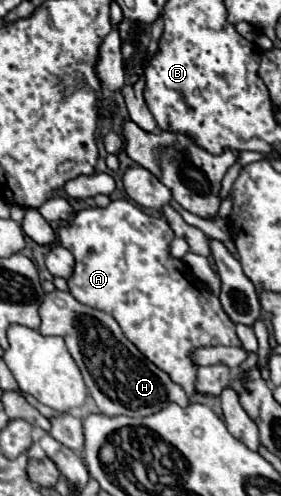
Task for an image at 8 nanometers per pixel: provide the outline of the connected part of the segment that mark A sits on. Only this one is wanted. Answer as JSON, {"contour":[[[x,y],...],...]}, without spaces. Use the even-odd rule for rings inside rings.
{"contour":[[[113,200],[107,208],[85,208],[73,216],[71,222],[59,226],[59,242],[75,256],[73,274],[67,278],[69,292],[75,300],[111,314],[121,326],[127,340],[131,340],[137,350],[151,360],[157,368],[167,372],[173,382],[183,386],[189,396],[197,396],[193,382],[197,366],[191,362],[189,352],[199,346],[223,344],[223,346],[241,346],[235,334],[235,324],[223,312],[221,302],[199,284],[183,260],[169,256],[169,244],[173,242],[173,230],[165,218],[155,218],[145,214],[141,208],[127,200]]]}

